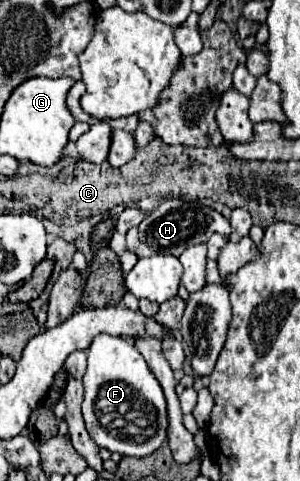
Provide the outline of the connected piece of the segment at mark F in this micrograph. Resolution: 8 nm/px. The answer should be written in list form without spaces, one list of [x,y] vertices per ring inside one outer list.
[[[98,334],[88,348],[88,370],[84,374],[82,414],[92,440],[122,456],[148,456],[166,438],[166,400],[146,360],[126,338]]]

